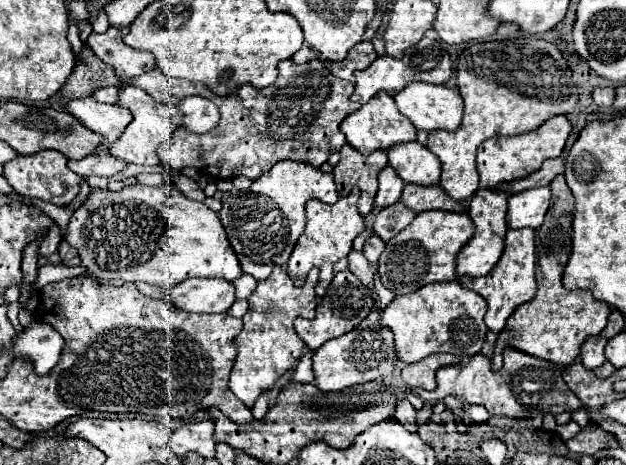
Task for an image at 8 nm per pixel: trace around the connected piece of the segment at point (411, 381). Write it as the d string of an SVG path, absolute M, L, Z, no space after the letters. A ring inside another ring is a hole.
M448 353L430 355L418 363L404 365L402 379L408 387L422 387L422 389L434 391L436 389L436 371L444 365L454 365L460 361L462 361L462 357L458 357L458 355L448 355Z

